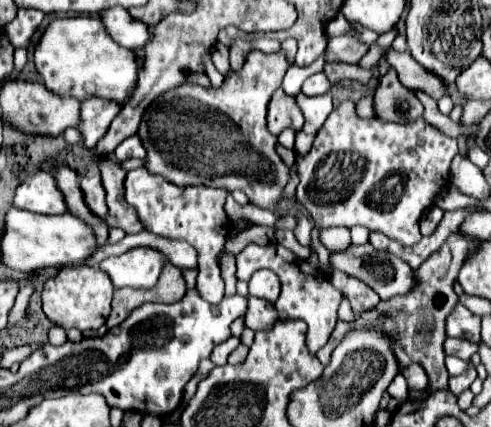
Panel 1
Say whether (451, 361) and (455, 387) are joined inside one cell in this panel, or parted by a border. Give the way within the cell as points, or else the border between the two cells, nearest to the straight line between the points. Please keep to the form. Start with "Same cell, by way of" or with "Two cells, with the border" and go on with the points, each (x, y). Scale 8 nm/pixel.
Two cells, with the border (449, 377), (454, 377), (462, 374), (462, 372), (465, 372), (468, 369), (469, 361)

